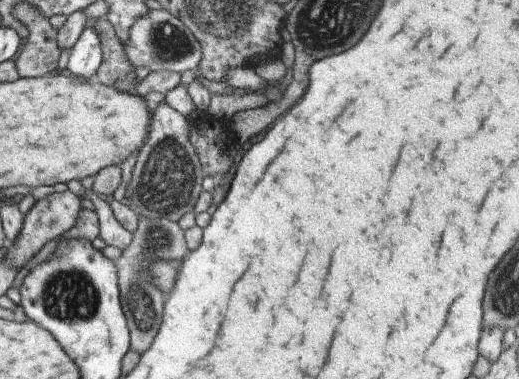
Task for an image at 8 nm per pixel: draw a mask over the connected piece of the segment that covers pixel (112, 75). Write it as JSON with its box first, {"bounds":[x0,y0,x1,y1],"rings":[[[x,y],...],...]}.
{"bounds":[93,17,140,92],"rings":[[[102,17],[93,27],[101,39],[103,61],[96,73],[97,79],[103,85],[121,89],[121,91],[133,92],[140,83],[135,74],[135,67],[129,63],[129,59],[123,53],[123,46],[113,29],[112,23],[107,17]]]}

